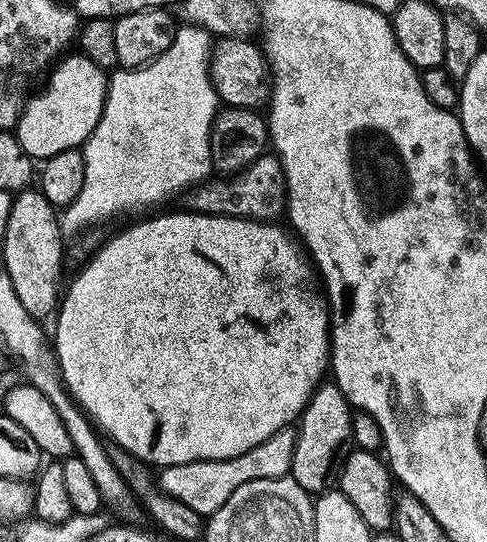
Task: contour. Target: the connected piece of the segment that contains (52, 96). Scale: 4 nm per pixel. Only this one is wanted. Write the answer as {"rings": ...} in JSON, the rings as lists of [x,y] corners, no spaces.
{"rings":[[[86,54],[70,55],[60,58],[54,64],[55,72],[52,73],[47,88],[37,92],[36,95],[34,92],[26,100],[23,113],[19,117],[17,124],[19,147],[23,150],[24,156],[30,157],[32,160],[42,161],[62,151],[74,151],[82,148],[87,138],[93,133],[103,112],[103,103],[107,100],[108,76],[106,74],[103,76],[103,71],[99,68],[102,66],[96,60],[88,58]]]}

